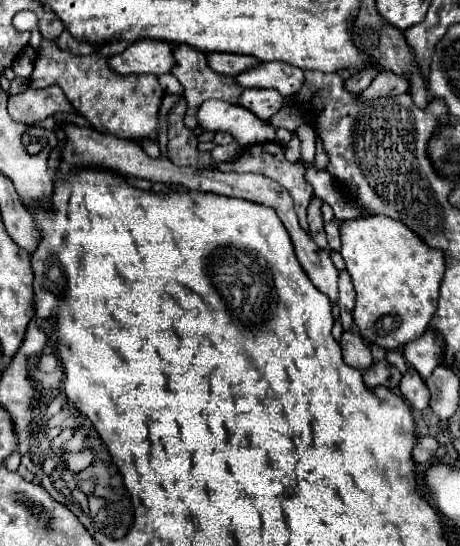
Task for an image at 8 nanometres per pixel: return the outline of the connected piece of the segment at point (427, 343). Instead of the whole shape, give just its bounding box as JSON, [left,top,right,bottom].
[404,331,444,379]

